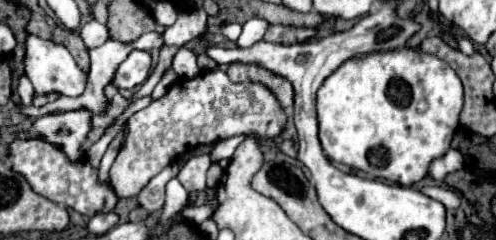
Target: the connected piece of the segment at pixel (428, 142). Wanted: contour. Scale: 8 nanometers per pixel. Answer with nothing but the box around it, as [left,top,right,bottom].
[317,49,463,187]

